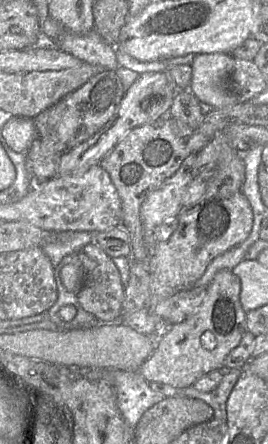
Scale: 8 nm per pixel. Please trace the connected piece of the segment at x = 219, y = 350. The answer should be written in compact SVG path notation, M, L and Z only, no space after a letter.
M221 270L207 288L204 301L192 316L161 331L156 348L139 369L149 383L161 382L178 389L193 386L209 372L220 370L227 355L239 345L247 331L247 312L240 303L239 277L232 270Z

